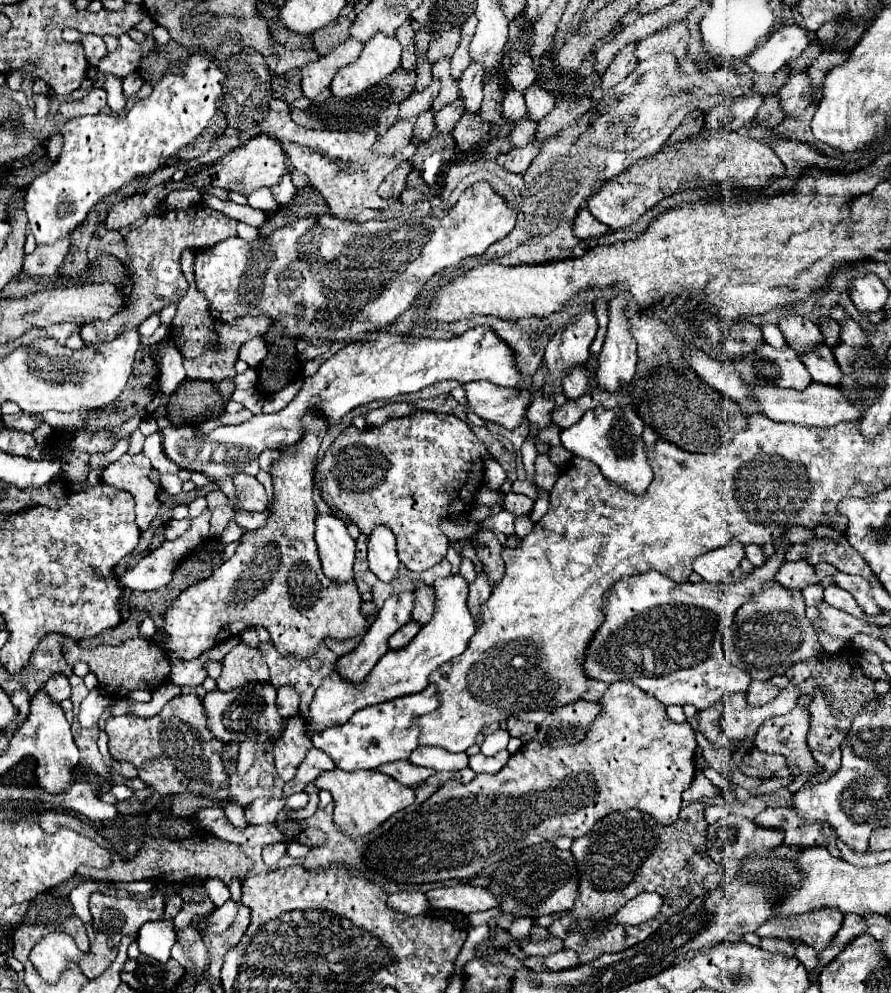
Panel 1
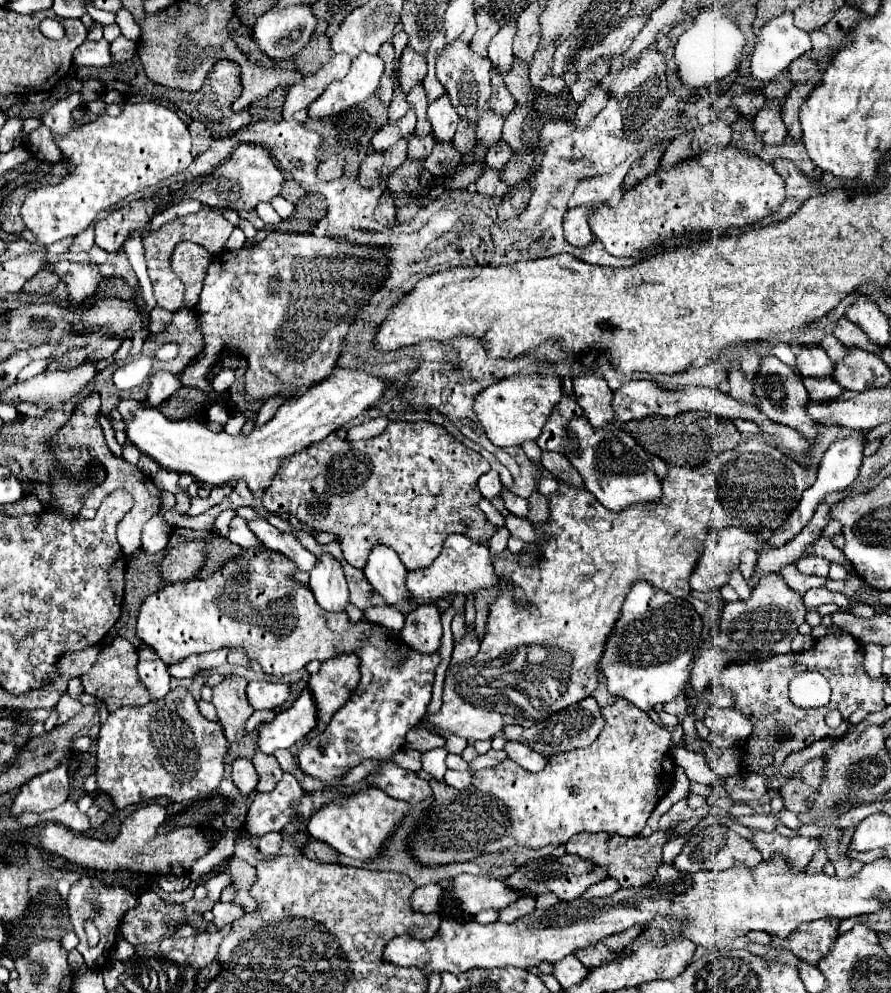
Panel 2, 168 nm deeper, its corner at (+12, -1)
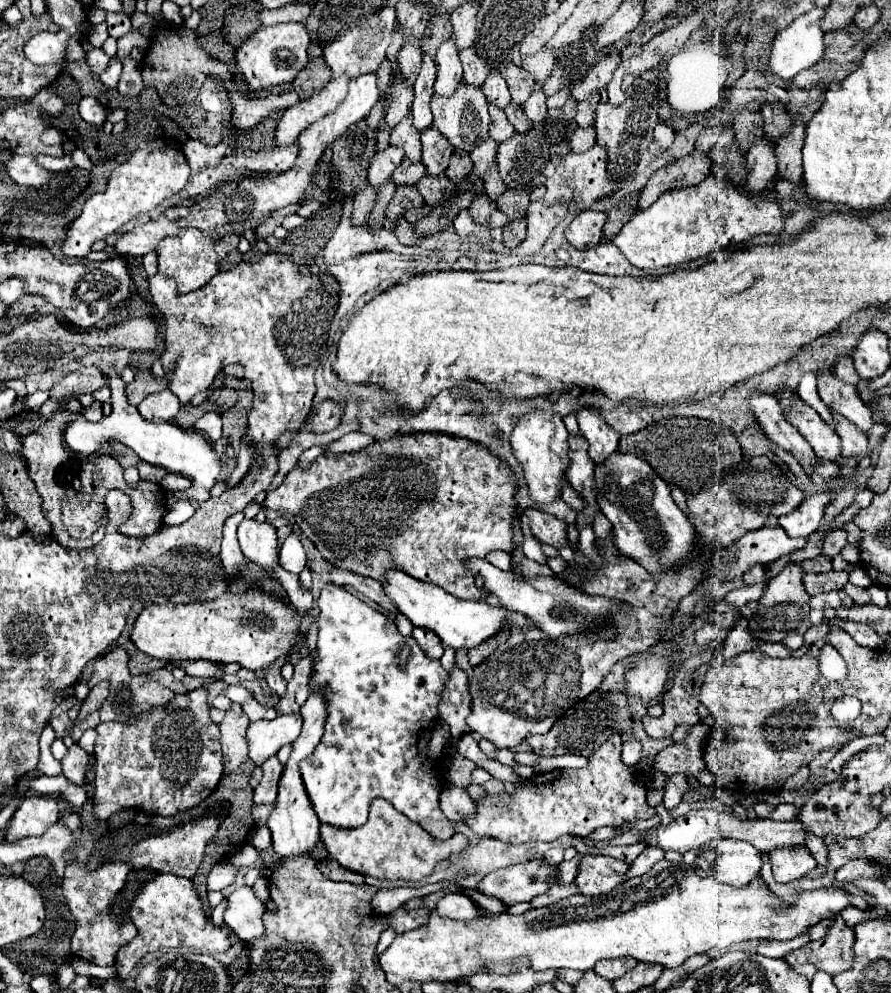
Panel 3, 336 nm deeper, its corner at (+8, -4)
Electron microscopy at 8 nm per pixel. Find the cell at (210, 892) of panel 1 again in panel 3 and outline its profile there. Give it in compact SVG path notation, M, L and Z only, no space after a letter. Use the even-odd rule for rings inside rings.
M227 863L223 867L219 867L219 865L213 867L209 877L207 877L207 891L221 891L221 889L225 889L227 885L233 883L235 875L237 875L237 871L231 867L231 863Z

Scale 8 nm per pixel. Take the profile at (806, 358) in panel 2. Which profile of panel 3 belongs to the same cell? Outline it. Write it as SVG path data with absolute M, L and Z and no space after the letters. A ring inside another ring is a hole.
M831 371L831 373L817 373L817 389L819 389L819 397L825 405L833 407L845 419L855 423L865 433L869 433L869 429L873 427L875 421L873 421L869 407L861 401L861 397L859 397L857 389L853 389L853 385L847 385L845 381L841 381L835 375L835 371Z

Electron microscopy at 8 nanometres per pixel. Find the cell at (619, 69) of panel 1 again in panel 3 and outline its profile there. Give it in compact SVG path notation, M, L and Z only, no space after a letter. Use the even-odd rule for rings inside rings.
M589 125L589 127L577 127L571 141L571 151L587 151L589 147L595 145L595 127Z

